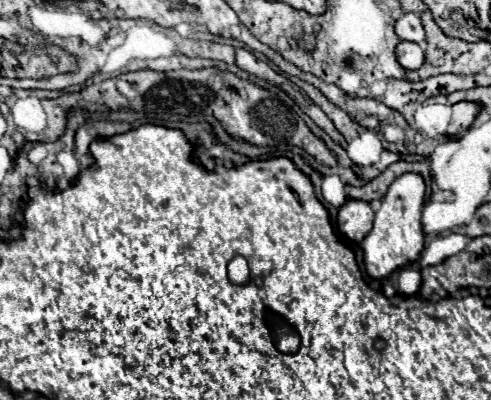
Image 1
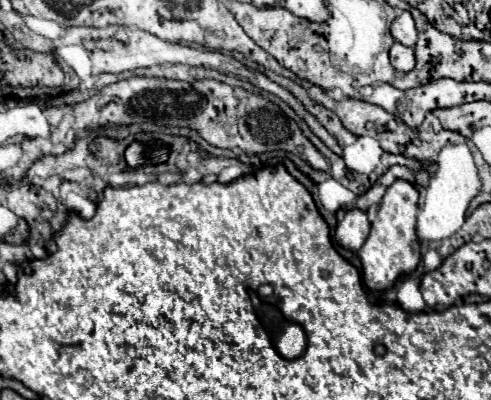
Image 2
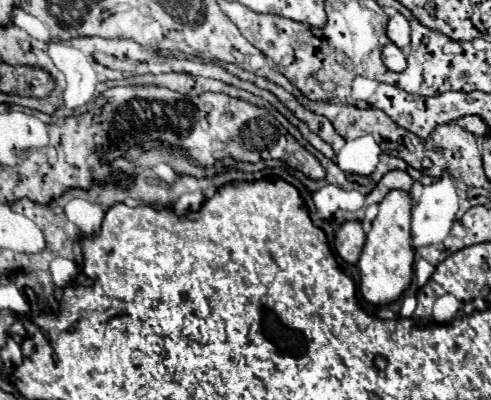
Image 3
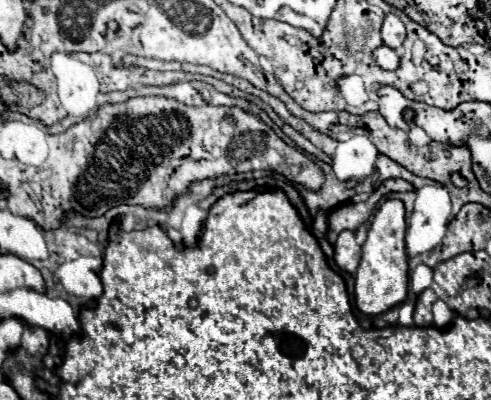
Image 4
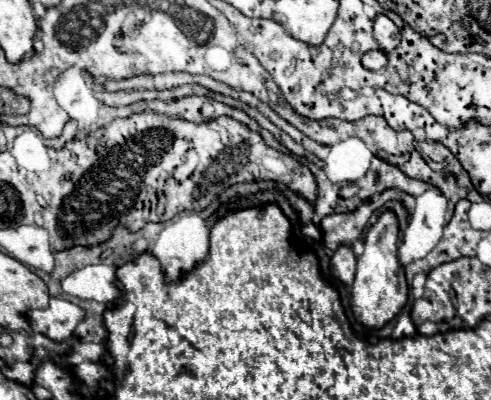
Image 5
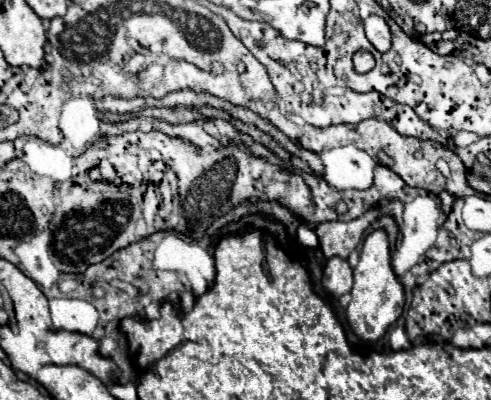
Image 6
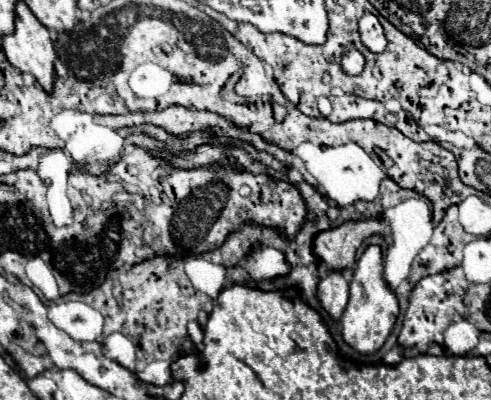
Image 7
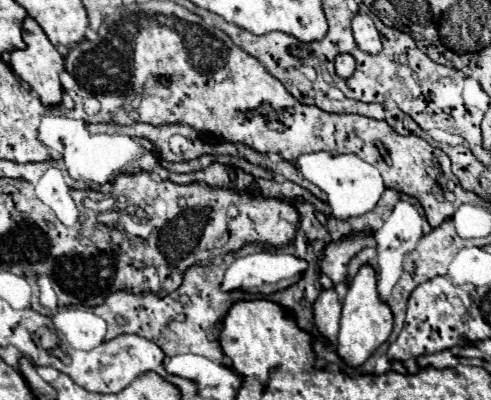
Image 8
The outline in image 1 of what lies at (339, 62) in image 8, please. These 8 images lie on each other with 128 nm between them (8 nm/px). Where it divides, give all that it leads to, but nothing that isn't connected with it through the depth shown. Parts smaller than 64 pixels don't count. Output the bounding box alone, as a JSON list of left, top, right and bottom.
[396,40,424,70]

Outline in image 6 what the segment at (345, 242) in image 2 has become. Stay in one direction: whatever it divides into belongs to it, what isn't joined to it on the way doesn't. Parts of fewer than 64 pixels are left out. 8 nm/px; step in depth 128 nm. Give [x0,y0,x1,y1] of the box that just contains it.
[322,258,352,298]

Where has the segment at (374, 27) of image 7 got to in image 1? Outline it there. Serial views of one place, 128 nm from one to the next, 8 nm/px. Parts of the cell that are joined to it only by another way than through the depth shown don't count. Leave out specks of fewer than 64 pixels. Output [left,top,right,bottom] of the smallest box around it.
[394,14,424,44]

